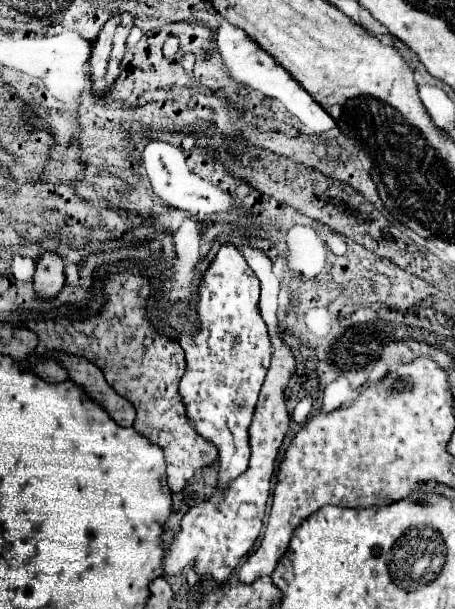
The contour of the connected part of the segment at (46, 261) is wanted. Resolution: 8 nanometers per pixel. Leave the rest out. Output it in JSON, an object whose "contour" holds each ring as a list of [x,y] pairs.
{"contour":[[[44,252],[36,262],[36,274],[34,274],[36,292],[44,298],[56,296],[66,282],[64,270],[66,270],[66,260],[60,254]]]}

